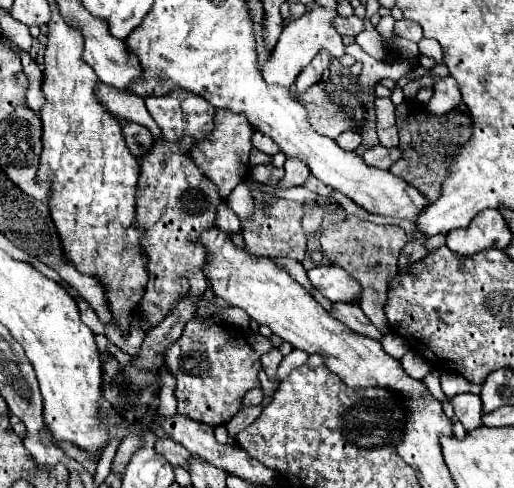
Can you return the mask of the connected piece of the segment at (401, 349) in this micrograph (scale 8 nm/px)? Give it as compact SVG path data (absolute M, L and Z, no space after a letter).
M396 332L384 334L384 338L382 338L380 342L382 342L384 350L386 350L392 358L396 358L396 360L400 360L400 358L408 352L408 344L406 344L404 338L400 338L400 334L396 334Z

